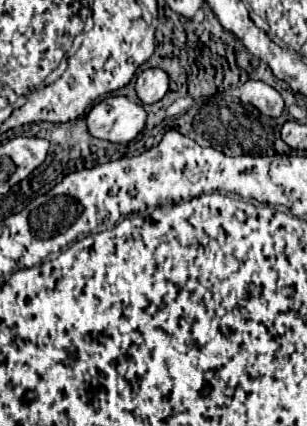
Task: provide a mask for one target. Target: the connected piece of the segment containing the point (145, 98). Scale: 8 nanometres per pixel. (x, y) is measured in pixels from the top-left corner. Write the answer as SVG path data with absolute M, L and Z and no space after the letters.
M145 69L135 83L135 91L141 103L161 101L167 89L169 89L169 77L163 69Z

